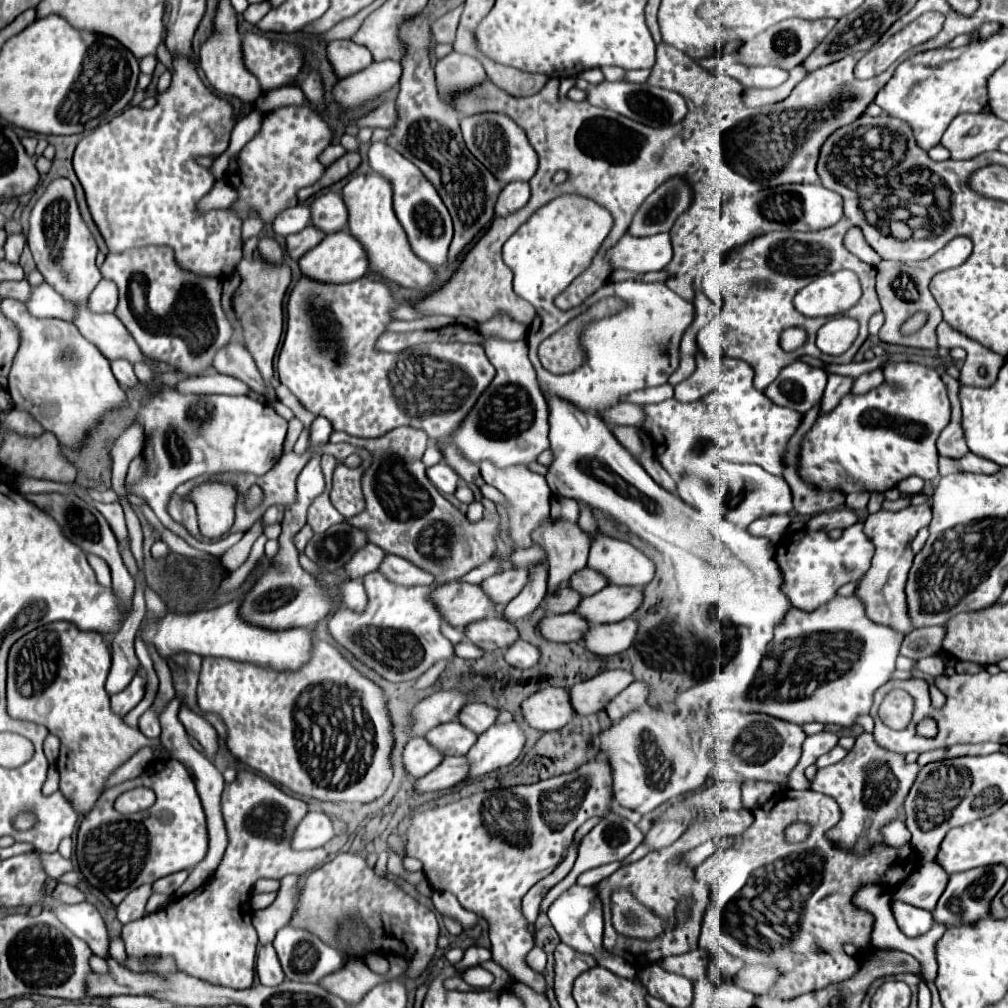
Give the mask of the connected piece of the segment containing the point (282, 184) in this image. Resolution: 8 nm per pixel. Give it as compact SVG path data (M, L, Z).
M309 105L281 107L267 113L261 131L229 161L227 179L239 193L239 201L233 205L239 217L245 219L249 209L255 209L265 223L271 223L283 209L297 205L295 191L309 187L323 175L323 165L317 161L317 155L329 143L329 125Z

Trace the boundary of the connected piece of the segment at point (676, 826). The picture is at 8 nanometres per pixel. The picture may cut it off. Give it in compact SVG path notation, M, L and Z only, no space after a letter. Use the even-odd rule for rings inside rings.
M659 821L653 825L653 829L645 835L645 843L651 845L651 849L659 849L665 845L671 845L675 839L679 839L685 833L687 825L681 821Z

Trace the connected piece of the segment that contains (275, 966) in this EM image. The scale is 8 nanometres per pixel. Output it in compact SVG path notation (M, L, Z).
M271 943L267 947L259 947L259 953L257 953L257 975L259 975L261 985L267 985L267 987L275 987L275 985L285 981L285 973L283 973L283 969L279 965L277 953L275 953Z

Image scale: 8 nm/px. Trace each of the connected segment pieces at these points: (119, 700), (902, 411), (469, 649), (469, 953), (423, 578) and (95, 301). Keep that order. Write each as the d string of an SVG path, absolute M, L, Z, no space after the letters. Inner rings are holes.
M135 675L127 689L111 697L111 709L119 715L127 715L141 699L143 699L143 691L139 691L139 675Z
M897 363L883 369L885 381L871 389L867 395L847 395L841 403L829 413L817 419L807 441L803 441L801 451L801 477L819 489L843 489L843 493L853 491L887 491L893 489L901 479L919 475L927 481L939 477L939 455L935 441L941 429L951 419L951 403L947 397L945 383L935 369L915 365L915 363Z
M463 641L463 643L455 645L455 653L457 653L457 657L467 657L467 659L481 659L485 651L483 651L481 647L477 647L475 643Z
M469 947L465 950L463 959L455 965L455 969L459 971L467 971L468 968L480 965L482 962L491 959L491 952L489 949L483 947Z
M387 555L379 571L383 571L383 575L387 575L391 581L403 583L403 585L431 585L435 581L435 577L429 571L397 555Z
M102 279L89 296L89 309L98 313L113 313L119 301L119 291L113 281Z

